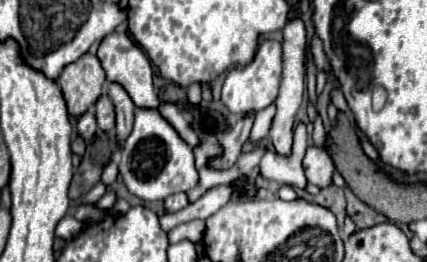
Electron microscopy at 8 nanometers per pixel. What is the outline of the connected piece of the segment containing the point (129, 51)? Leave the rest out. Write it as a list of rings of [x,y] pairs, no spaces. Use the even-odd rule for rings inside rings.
[[[111,32],[109,36],[105,36],[103,42],[101,42],[101,46],[99,46],[97,58],[101,60],[103,70],[107,72],[107,80],[109,80],[109,82],[115,82],[115,84],[119,84],[119,86],[123,86],[125,92],[131,96],[131,100],[133,100],[133,104],[135,104],[137,108],[159,110],[161,100],[159,100],[157,92],[155,92],[153,82],[151,82],[151,78],[153,78],[151,62],[149,62],[149,58],[145,56],[145,52],[143,52],[127,34]]]

